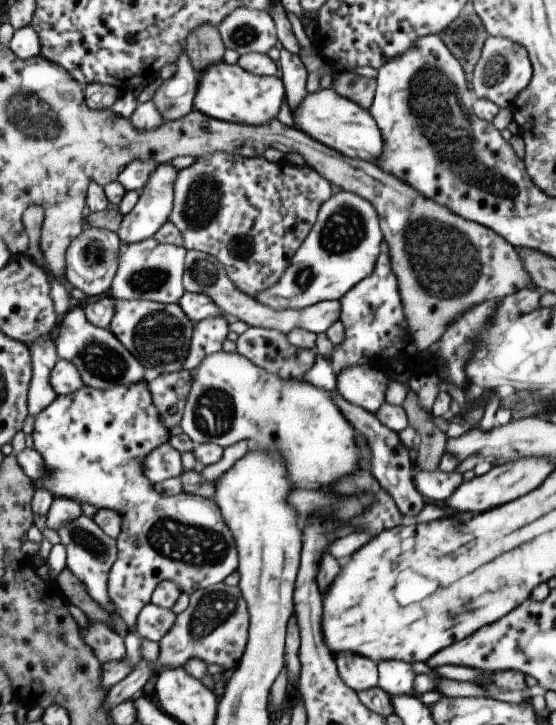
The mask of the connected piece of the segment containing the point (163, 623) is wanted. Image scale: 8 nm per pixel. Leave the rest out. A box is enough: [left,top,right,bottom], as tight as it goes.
[133,603,175,643]

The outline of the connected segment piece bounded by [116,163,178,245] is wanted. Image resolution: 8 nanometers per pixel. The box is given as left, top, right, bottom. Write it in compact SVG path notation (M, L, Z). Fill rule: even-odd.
M162 163L149 174L147 183L139 192L137 203L128 214L123 215L120 226L117 228L116 234L120 244L136 244L153 237L153 234L168 221L172 210L172 187L177 171L169 163Z

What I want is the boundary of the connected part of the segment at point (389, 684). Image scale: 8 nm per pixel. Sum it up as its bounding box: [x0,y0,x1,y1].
[377,661,417,697]

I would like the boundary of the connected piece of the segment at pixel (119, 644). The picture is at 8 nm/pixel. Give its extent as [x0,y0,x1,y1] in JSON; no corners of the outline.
[81,620,124,665]

